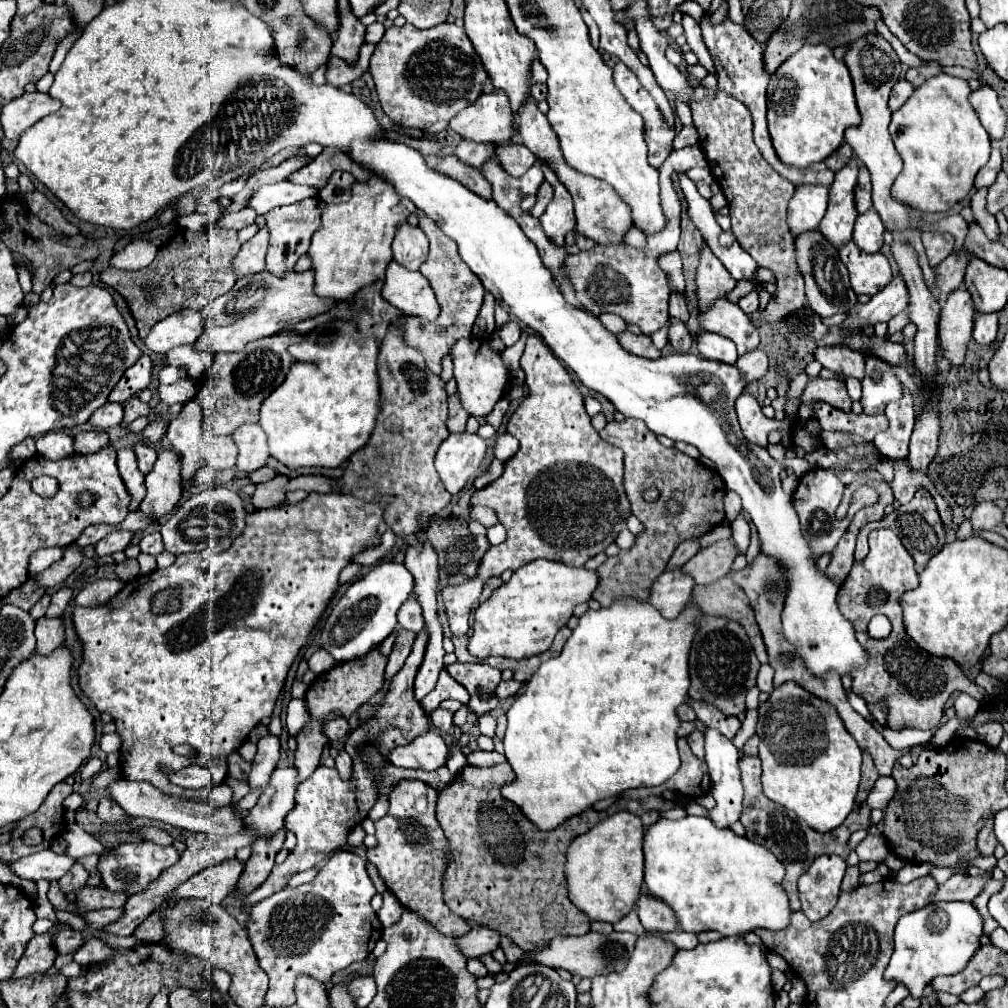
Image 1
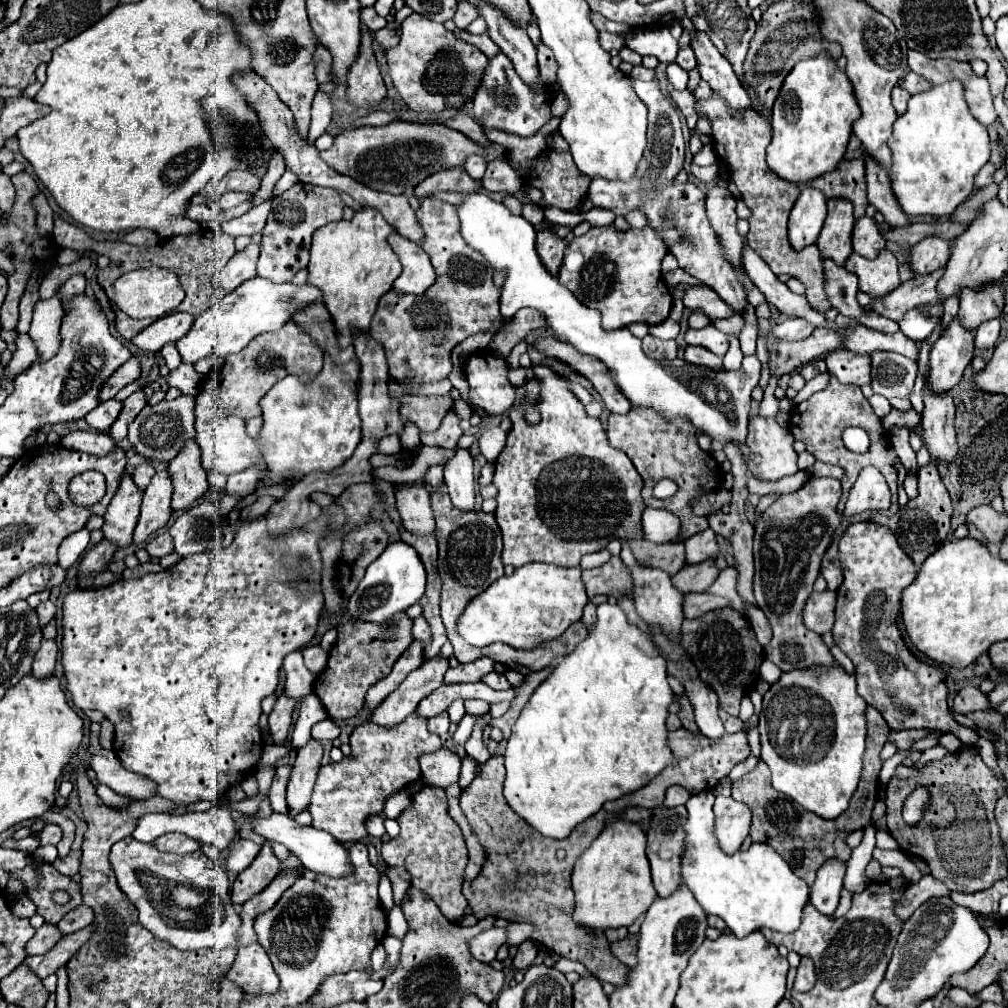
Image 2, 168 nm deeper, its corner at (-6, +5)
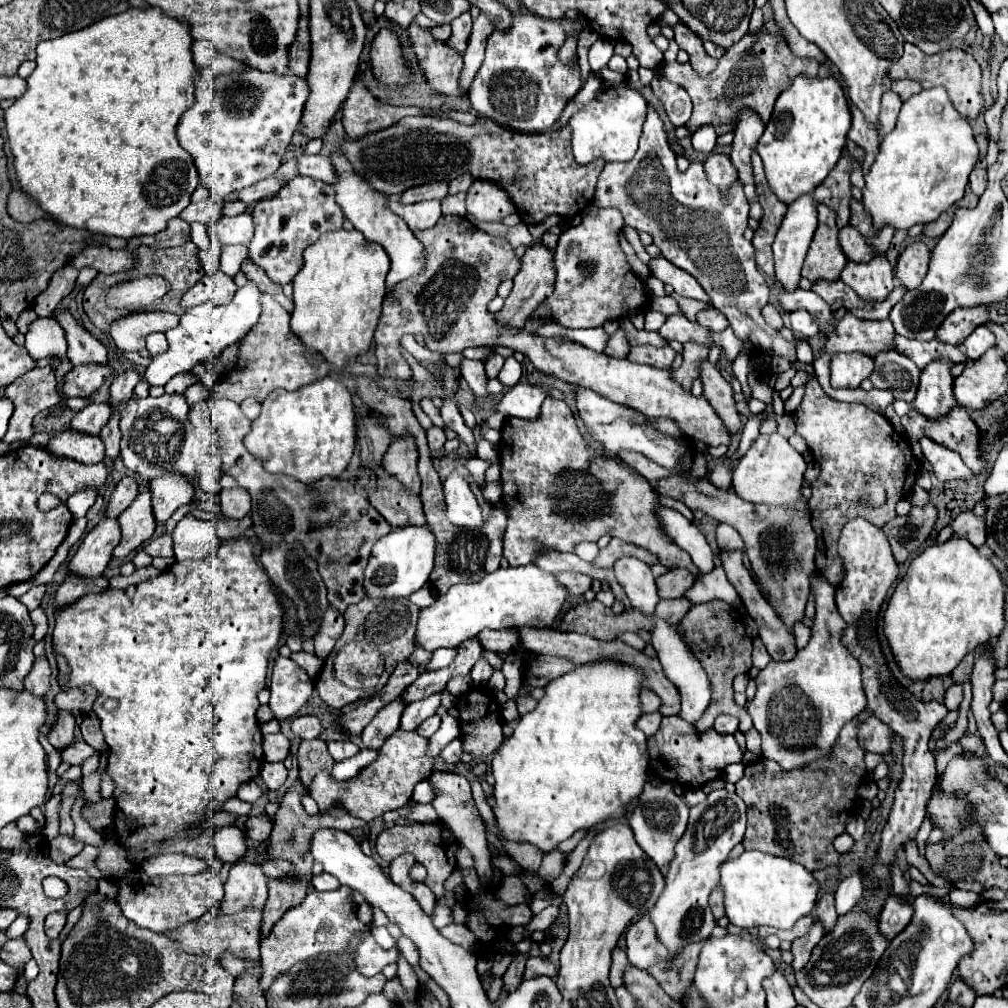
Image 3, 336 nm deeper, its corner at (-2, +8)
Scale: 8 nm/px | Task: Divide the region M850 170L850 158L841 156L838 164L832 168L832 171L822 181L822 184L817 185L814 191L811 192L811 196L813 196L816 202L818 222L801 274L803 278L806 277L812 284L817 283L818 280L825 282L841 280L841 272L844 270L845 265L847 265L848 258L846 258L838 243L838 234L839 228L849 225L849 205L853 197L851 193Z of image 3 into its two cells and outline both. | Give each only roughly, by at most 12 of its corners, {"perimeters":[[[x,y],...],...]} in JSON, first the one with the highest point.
{"perimeters":[[[841,156],[811,192],[816,203],[849,225],[850,158]],[[816,203],[802,277],[841,280],[848,258],[838,243],[836,212]]]}

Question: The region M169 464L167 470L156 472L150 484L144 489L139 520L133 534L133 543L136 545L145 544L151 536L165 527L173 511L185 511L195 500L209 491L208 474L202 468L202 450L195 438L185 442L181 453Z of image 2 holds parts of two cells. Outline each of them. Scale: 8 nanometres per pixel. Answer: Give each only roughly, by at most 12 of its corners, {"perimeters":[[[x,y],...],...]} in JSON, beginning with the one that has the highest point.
{"perimeters":[[[196,439],[185,442],[167,470],[173,511],[209,491]],[[156,472],[144,489],[133,543],[145,544],[172,516],[173,483]]]}

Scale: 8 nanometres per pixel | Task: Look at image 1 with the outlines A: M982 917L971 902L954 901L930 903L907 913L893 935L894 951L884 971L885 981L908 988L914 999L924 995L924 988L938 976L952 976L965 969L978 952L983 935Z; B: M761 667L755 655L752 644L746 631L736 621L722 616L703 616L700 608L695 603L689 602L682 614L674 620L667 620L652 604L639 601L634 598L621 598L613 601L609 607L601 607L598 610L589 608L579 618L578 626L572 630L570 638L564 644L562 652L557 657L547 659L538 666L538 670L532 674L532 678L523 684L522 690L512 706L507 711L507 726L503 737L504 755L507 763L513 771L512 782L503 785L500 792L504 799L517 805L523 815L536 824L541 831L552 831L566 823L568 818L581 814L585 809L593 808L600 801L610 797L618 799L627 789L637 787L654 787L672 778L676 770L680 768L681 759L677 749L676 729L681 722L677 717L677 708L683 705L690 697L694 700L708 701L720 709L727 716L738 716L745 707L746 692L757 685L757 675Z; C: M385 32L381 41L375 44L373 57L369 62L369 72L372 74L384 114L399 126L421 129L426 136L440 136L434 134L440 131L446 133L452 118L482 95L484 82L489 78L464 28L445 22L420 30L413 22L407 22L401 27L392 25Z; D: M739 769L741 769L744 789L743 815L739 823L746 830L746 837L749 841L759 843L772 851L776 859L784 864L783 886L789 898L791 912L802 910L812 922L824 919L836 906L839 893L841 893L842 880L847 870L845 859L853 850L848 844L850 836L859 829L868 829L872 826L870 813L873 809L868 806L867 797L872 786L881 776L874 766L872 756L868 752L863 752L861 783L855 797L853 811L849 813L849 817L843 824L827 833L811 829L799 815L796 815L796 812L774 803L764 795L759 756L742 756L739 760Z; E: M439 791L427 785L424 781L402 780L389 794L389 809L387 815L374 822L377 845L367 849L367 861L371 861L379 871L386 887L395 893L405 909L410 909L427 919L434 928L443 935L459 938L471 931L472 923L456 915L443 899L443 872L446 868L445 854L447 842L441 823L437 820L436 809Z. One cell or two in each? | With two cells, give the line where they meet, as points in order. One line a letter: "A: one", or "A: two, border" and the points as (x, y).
A: one
B: two, border (702, 615), (696, 622), (695, 633), (688, 651), (689, 686), (687, 692), (689, 696)
C: one
D: two, border (844, 859), (838, 854), (822, 854), (797, 879), (796, 886), (801, 909)
E: one

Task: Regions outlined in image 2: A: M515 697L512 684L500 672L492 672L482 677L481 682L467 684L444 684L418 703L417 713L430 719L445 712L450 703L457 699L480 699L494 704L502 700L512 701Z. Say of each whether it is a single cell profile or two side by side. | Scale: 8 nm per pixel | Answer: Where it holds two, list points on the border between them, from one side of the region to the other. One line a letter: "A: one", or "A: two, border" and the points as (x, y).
A: two, border (481, 681), (497, 690), (512, 689)

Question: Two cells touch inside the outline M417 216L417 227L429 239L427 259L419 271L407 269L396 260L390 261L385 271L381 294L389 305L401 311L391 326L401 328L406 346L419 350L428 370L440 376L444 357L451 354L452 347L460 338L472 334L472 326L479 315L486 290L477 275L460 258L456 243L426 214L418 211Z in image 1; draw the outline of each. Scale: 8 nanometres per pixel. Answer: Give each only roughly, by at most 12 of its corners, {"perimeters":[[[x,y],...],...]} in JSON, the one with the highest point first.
{"perimeters":[[[418,211],[429,239],[419,271],[441,310],[432,321],[401,313],[406,346],[428,370],[472,334],[486,290],[456,243]],[[396,260],[381,294],[401,313],[427,321],[441,310],[425,275]]]}

